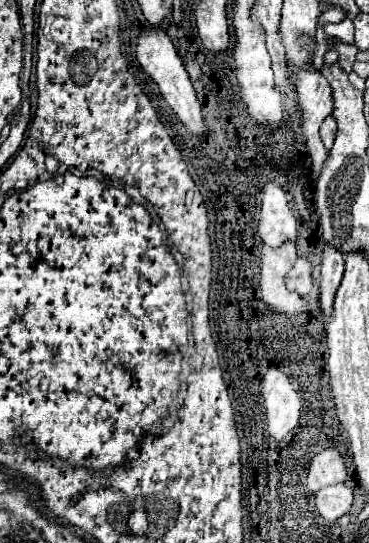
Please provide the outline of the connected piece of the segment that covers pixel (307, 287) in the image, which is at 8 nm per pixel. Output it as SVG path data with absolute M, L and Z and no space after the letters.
M299 257L295 267L291 269L291 273L287 275L287 287L291 291L297 291L299 295L307 297L313 291L313 275L311 275L311 263L307 261L307 257Z

